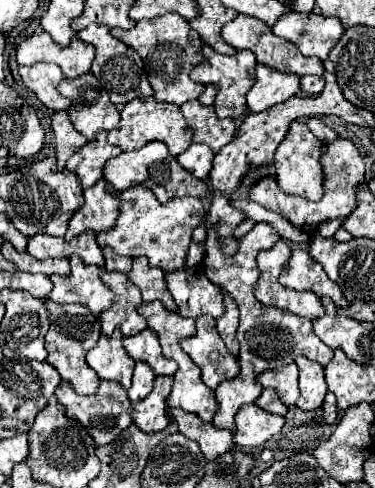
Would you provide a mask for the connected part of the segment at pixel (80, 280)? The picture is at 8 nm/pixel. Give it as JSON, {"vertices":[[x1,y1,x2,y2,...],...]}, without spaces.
{"vertices":[[75,254,69,258,69,262,69,276,51,276,53,290,49,292,49,298,53,302,85,304,95,316,99,316,113,304,113,292,101,282,101,268,83,264]]}

